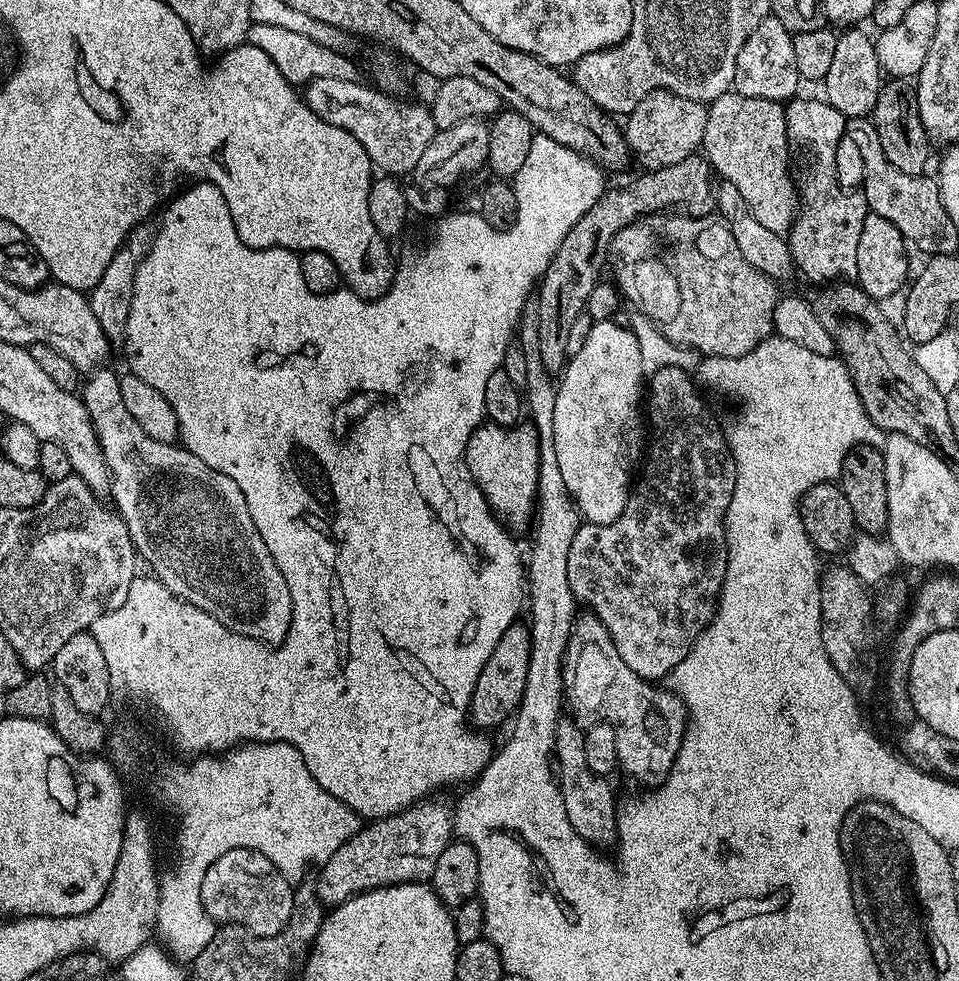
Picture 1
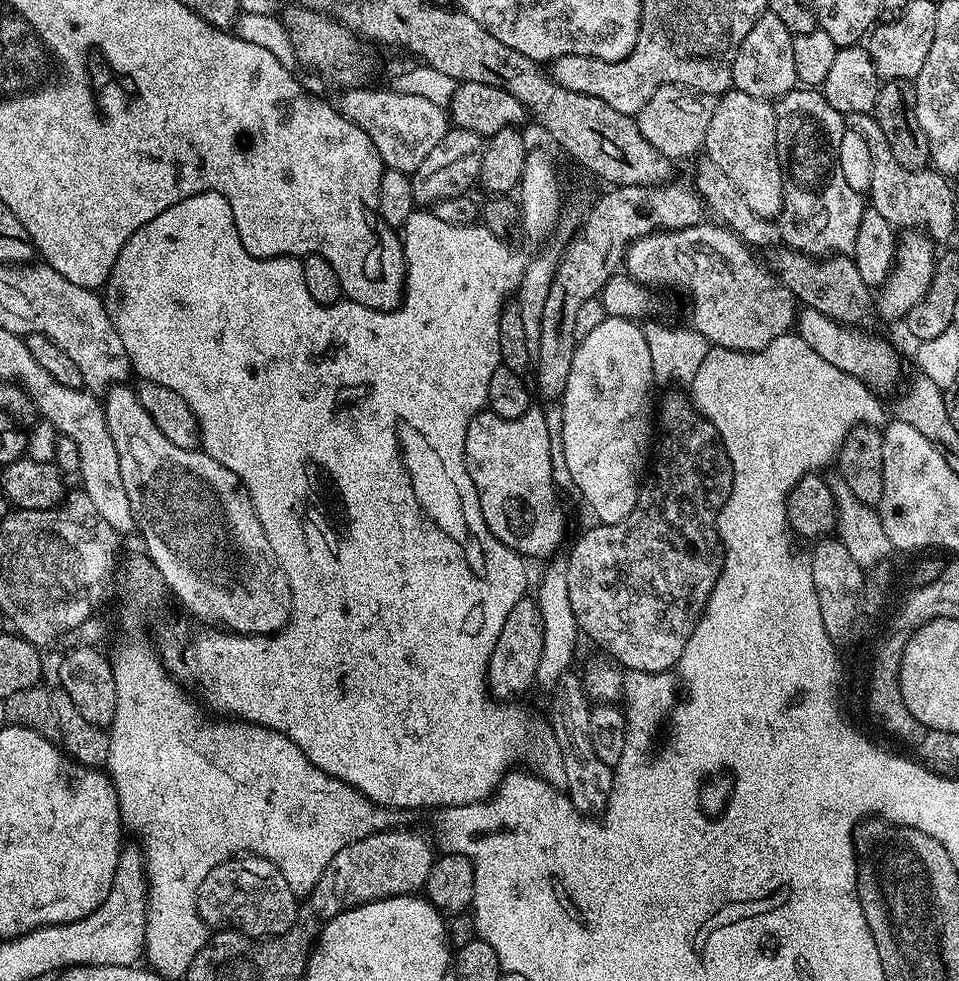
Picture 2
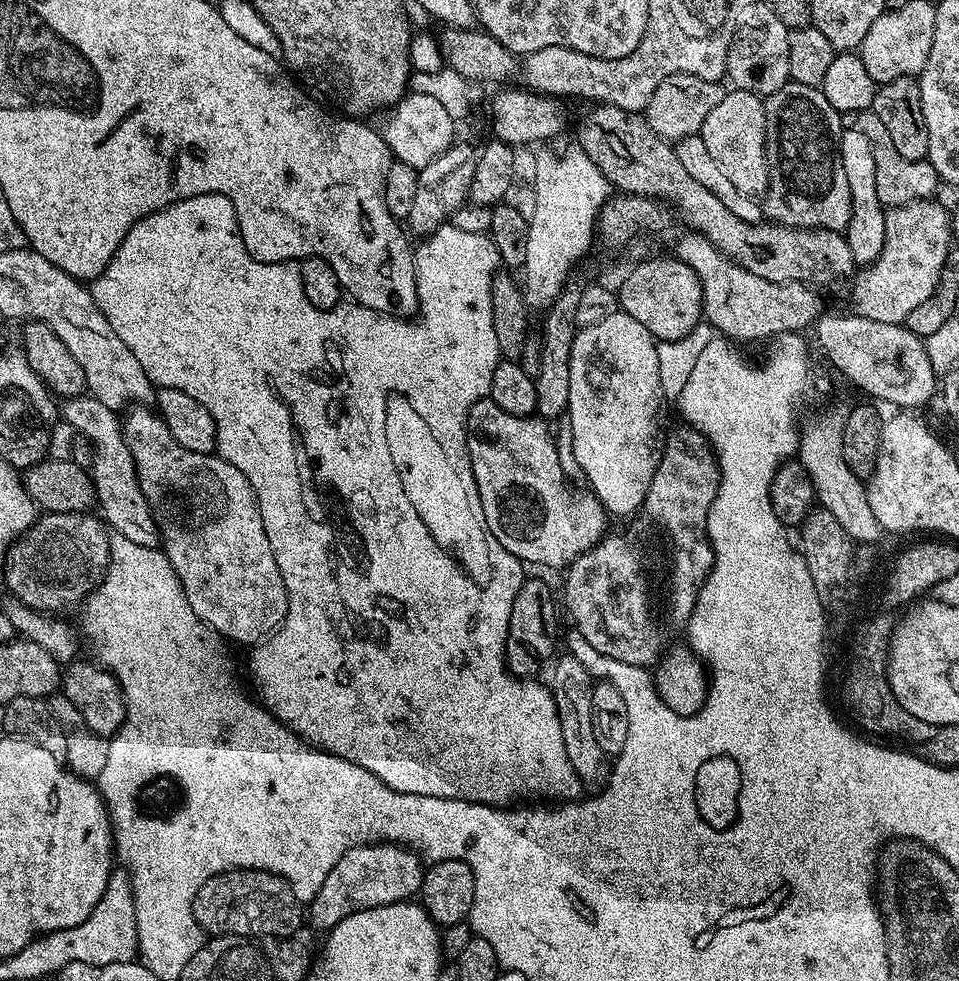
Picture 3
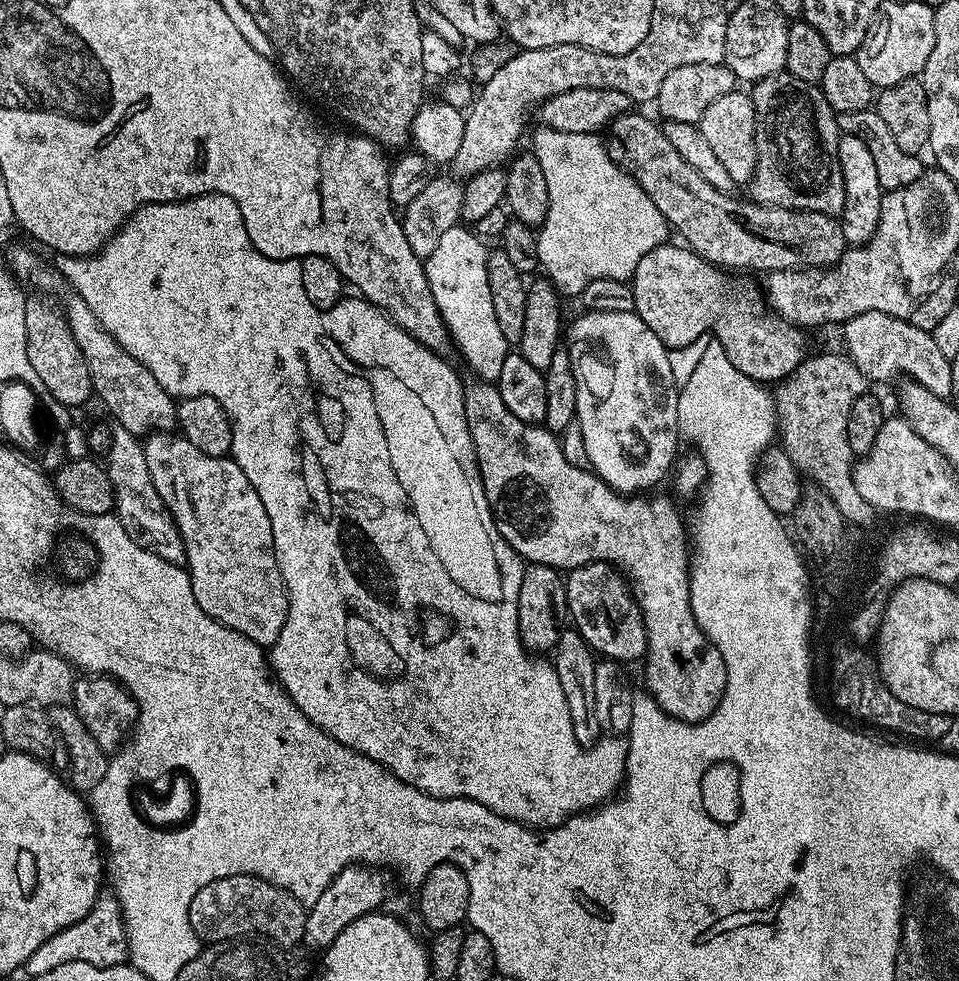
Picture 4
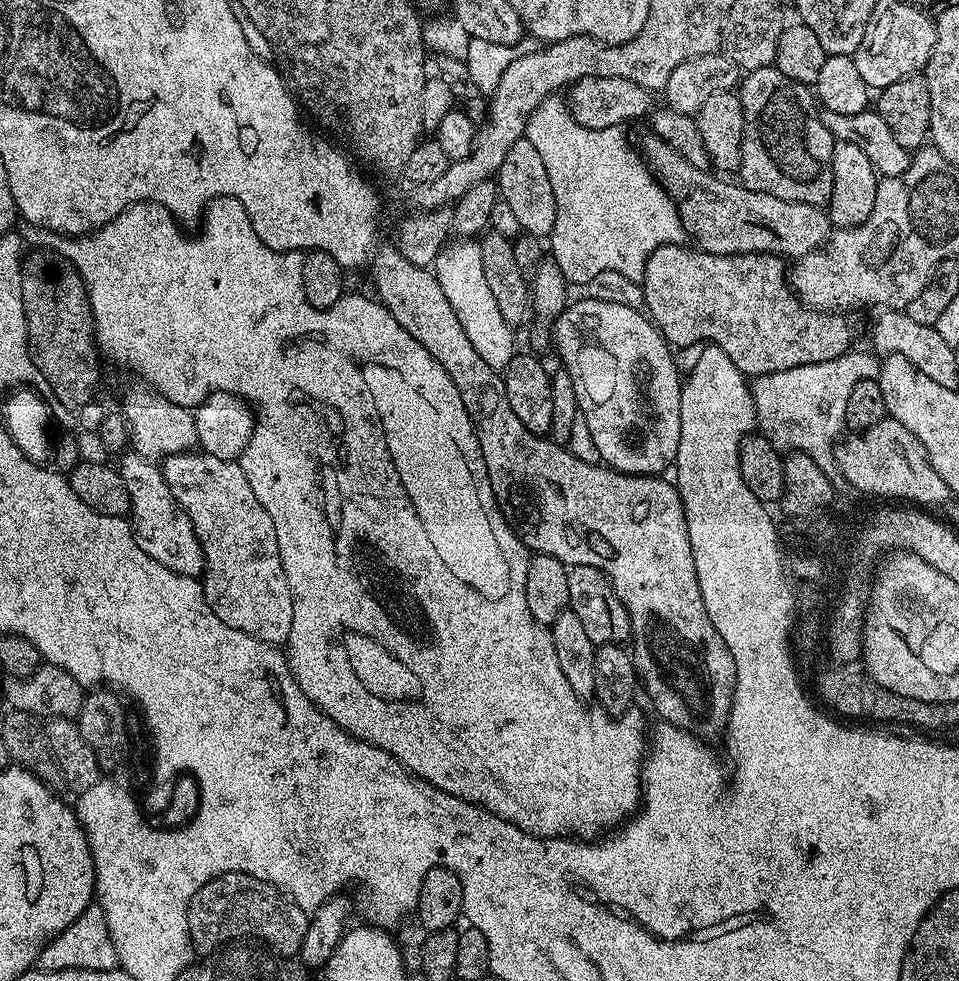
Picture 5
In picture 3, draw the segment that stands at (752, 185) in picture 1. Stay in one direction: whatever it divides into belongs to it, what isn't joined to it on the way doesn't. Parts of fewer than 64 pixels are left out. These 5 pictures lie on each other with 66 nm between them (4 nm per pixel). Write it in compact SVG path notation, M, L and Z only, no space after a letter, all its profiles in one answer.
M725 91L722 102L706 114L698 133L706 142L710 154L720 163L721 169L742 190L753 198L768 191L768 147L766 146L766 114L764 102L755 92Z

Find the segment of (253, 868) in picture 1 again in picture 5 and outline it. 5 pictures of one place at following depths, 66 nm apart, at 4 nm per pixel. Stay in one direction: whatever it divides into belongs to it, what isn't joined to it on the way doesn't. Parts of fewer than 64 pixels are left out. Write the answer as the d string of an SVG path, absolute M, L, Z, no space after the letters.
M227 872L202 886L198 894L188 907L188 933L192 939L193 949L200 954L211 954L221 947L220 936L229 936L229 941L236 942L239 936L257 936L260 940L265 940L267 947L273 953L295 957L302 946L302 938L306 938L308 929L309 913L301 910L285 893L280 892L272 884L262 882L245 872Z

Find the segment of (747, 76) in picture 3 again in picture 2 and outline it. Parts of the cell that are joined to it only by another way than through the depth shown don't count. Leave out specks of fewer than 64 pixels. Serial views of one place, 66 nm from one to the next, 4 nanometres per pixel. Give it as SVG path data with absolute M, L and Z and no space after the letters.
M767 10L761 12L754 26L750 26L750 34L746 34L736 48L732 59L731 87L742 94L754 94L754 98L773 102L797 87L793 35L786 26L782 26L782 18Z

